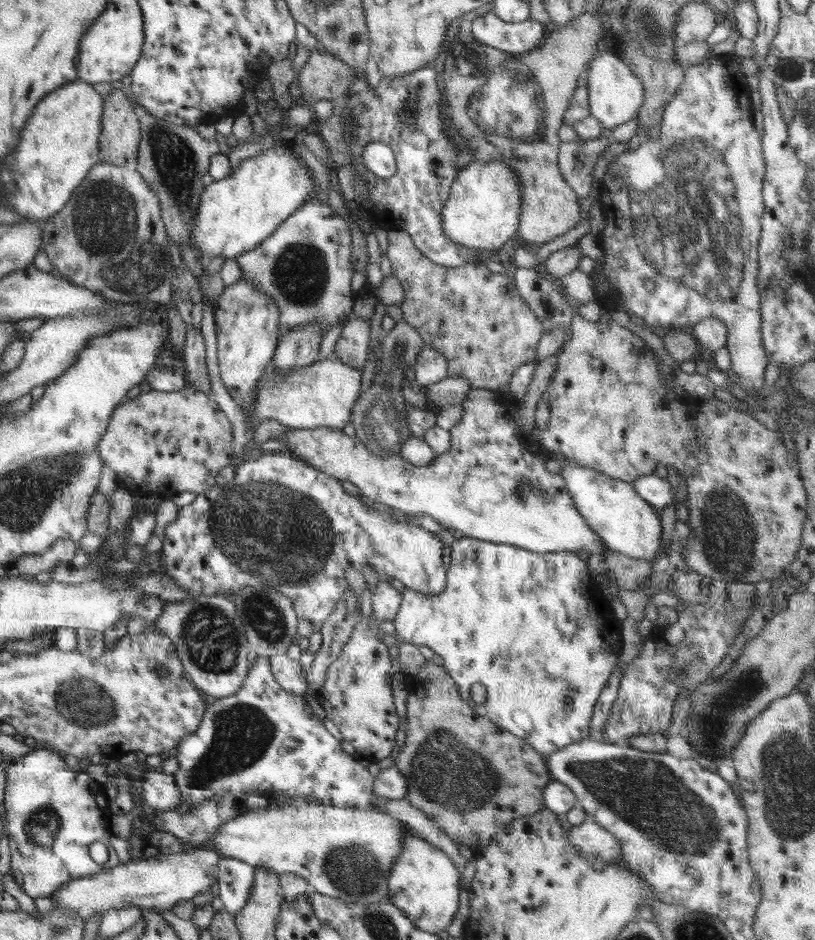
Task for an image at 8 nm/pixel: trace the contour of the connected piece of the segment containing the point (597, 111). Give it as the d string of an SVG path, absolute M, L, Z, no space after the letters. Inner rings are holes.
M598 50L586 75L591 115L604 125L607 132L637 115L644 98L644 87L622 59L609 51Z

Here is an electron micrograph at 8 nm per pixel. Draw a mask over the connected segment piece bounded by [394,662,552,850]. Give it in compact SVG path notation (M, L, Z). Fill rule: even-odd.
M426 662L418 669L416 678L422 684L416 688L416 692L408 695L407 711L408 716L410 712L418 712L416 722L424 732L408 730L408 738L405 738L394 764L405 776L408 785L406 800L439 824L457 845L482 850L509 822L545 808L543 790L552 780L545 764L546 757L536 752L525 740L471 709L444 666ZM432 710L439 713L440 722L432 724Z

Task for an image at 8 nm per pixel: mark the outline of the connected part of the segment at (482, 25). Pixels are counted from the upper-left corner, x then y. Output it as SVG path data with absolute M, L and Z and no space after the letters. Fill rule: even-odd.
M493 10L472 21L472 34L476 42L507 52L511 57L530 52L542 44L549 28L536 20L505 22Z

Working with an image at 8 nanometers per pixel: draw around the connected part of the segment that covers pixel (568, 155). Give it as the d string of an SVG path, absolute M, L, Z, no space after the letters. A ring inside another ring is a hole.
M605 134L597 139L582 139L580 143L561 141L556 156L560 173L578 197L587 197L596 191L593 166L600 152L606 151L611 142L610 135Z

